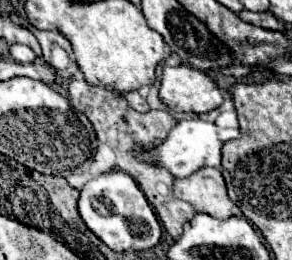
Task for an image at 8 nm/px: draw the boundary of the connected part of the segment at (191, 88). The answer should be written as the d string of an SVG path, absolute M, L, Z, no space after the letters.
M186 64L162 68L162 86L158 96L176 112L204 114L222 104L222 92L216 82L206 72Z

